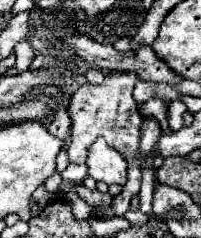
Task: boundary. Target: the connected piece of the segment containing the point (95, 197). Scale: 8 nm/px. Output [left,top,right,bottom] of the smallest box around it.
[75,185,113,207]

